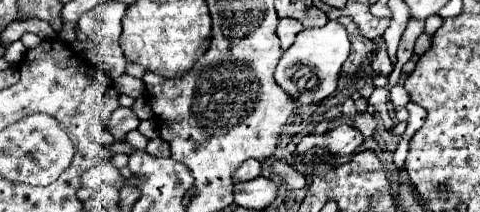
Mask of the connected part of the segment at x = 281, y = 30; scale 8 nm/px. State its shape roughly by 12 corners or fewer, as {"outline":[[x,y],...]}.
{"outline":[[281,19],[277,35],[281,49],[293,45],[303,25],[297,19]]}

